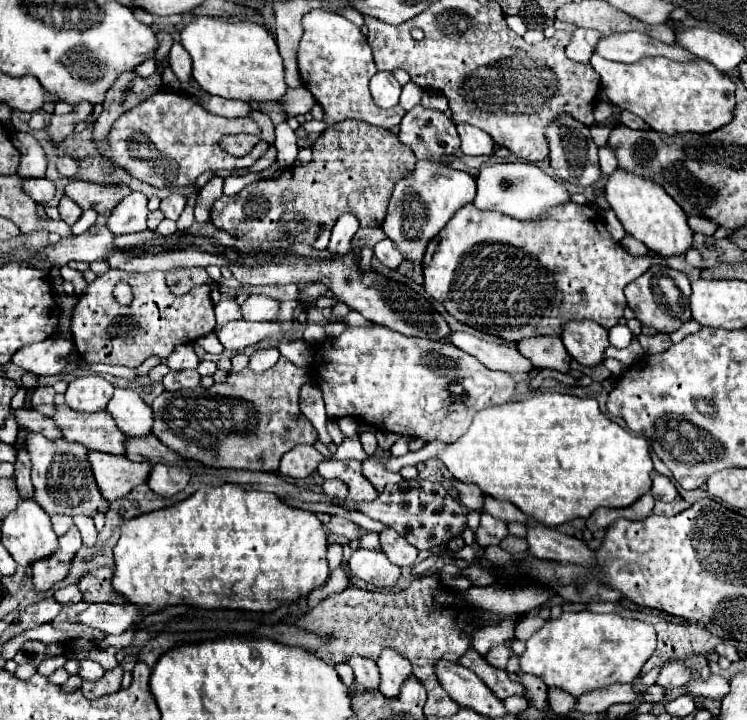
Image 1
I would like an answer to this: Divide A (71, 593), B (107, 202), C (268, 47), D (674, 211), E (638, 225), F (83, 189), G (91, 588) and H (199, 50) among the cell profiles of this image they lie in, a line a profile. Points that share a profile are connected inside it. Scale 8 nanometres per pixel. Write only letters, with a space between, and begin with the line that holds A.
A
B F
C H
D E
G

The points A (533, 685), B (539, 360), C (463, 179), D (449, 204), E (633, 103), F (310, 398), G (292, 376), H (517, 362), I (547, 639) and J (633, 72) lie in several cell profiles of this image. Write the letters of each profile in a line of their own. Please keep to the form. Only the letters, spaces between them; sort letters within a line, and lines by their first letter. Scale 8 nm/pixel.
A
B
C D
E J
F
G
H
I

